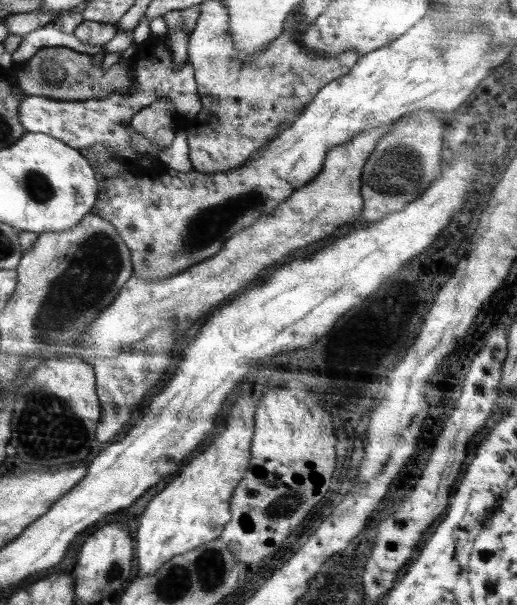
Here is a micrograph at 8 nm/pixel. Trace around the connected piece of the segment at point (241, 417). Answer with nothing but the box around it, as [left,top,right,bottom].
[136,394,255,576]

